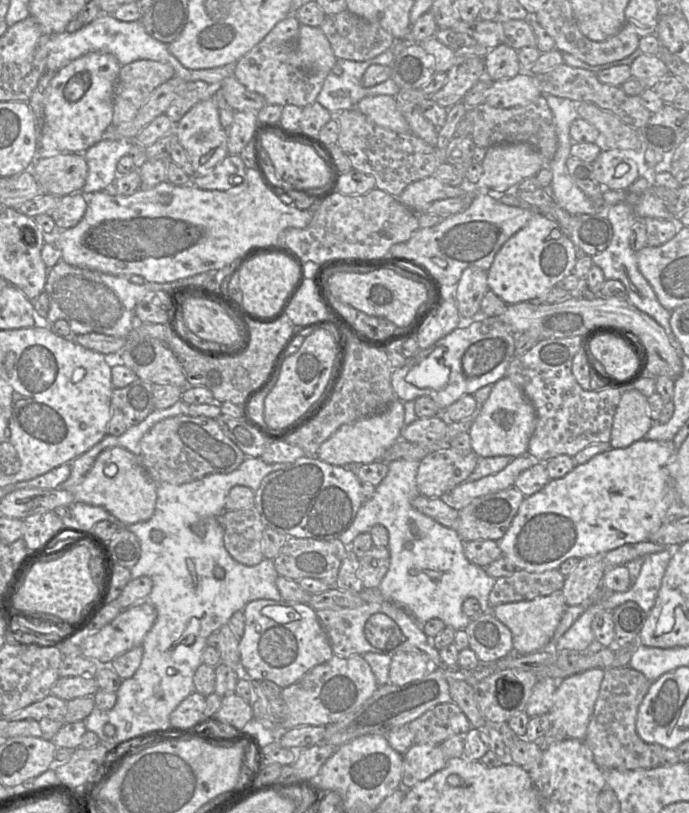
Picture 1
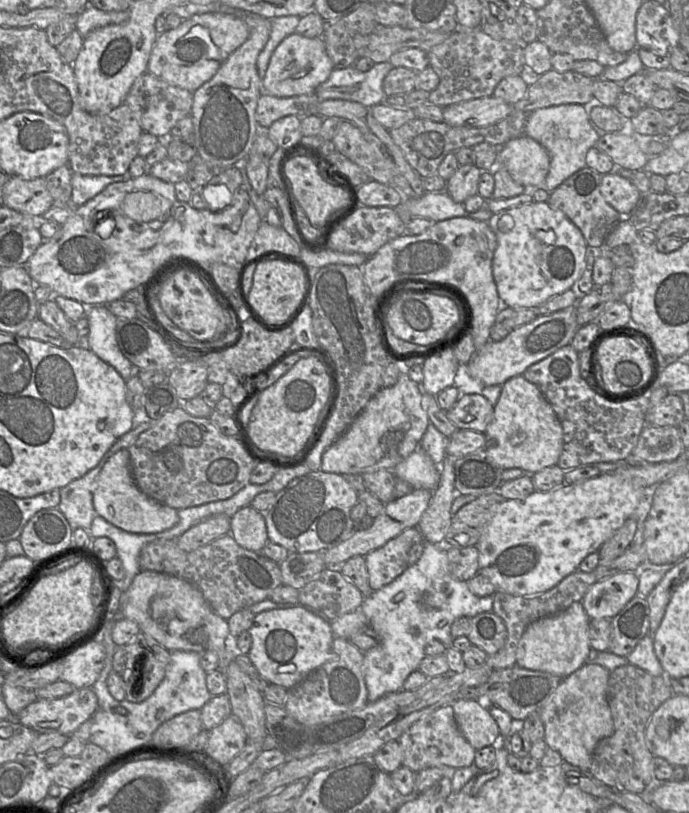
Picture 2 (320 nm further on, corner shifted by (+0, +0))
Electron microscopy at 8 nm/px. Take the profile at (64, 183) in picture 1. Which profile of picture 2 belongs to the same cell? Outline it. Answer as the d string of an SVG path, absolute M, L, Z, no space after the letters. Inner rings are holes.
M12 176L3 187L3 206L33 218L42 218L54 206L54 200L47 189L45 178L25 180Z

